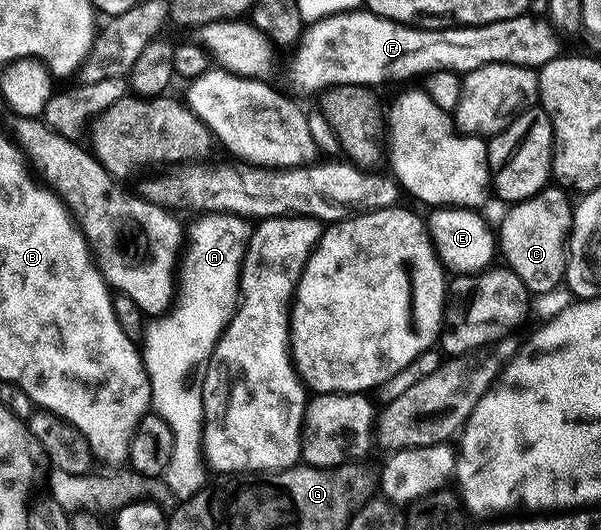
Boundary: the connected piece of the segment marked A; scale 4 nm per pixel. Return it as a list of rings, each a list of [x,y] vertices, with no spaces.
[[[212,212],[197,217],[194,225],[189,225],[184,240],[184,251],[180,256],[180,267],[176,272],[176,295],[172,306],[159,316],[153,317],[145,325],[140,341],[142,360],[146,364],[146,373],[150,379],[151,409],[168,426],[172,426],[172,458],[168,462],[164,481],[177,501],[192,498],[208,483],[208,465],[202,455],[202,423],[204,422],[204,402],[202,401],[202,383],[206,373],[206,362],[222,332],[238,309],[238,280],[242,277],[242,259],[246,253],[246,242],[252,231],[247,217],[234,216],[231,212]]]

